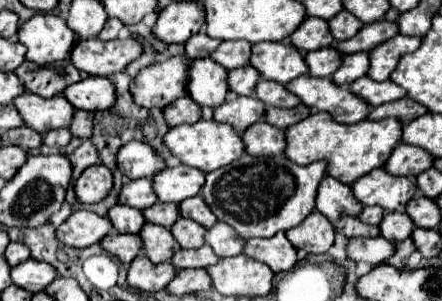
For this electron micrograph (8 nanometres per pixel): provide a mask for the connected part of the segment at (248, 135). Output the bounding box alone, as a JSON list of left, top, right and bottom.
[243,119,287,157]

